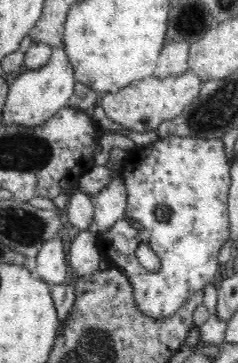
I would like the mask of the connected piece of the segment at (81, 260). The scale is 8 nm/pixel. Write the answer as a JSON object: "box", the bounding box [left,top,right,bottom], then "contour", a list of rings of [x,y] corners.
{"box":[67,229,104,277],"contour":[[[88,229],[74,231],[67,263],[78,277],[93,275],[100,270],[100,261],[104,259],[97,237]]]}

